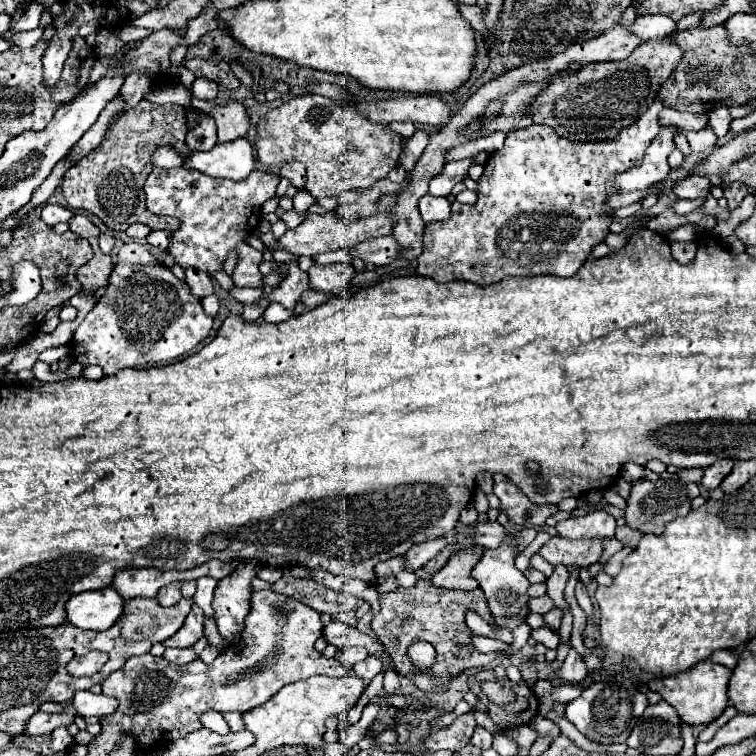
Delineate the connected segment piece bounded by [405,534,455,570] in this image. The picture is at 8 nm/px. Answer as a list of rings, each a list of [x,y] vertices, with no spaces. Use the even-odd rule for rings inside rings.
[[[455,534],[441,536],[441,538],[435,538],[435,540],[427,540],[423,544],[415,544],[415,548],[409,548],[407,554],[405,554],[407,560],[409,560],[409,568],[415,570],[415,568],[425,566],[431,558],[435,558],[443,548],[447,548],[453,542],[455,542]]]

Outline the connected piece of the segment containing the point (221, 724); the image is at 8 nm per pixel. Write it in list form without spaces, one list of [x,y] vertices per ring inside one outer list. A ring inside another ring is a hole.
[[[207,712],[201,716],[201,724],[213,732],[219,732],[219,734],[227,734],[229,732],[229,726],[227,722],[223,720],[223,714],[217,714],[217,712]]]

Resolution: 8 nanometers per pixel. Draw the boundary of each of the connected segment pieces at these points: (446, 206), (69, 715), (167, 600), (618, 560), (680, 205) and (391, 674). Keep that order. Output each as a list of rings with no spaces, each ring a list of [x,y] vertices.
[[[425,194],[419,200],[419,212],[425,224],[435,220],[447,220],[451,216],[451,204],[447,202],[447,198],[435,198],[431,194]]]
[[[71,704],[65,706],[65,712],[61,714],[45,714],[45,712],[35,712],[29,722],[27,722],[27,728],[25,728],[25,736],[47,736],[51,734],[57,726],[67,726],[73,722],[75,718],[75,710]]]
[[[177,582],[177,584],[169,584],[169,586],[161,588],[155,598],[159,600],[159,604],[163,604],[163,608],[175,606],[181,600],[181,584]]]
[[[624,546],[622,550],[619,552],[615,553],[605,564],[603,571],[610,575],[610,576],[615,576],[621,569],[621,566],[623,564],[623,560],[625,557],[627,557],[630,553],[632,553],[631,548],[628,546]]]
[[[677,200],[675,204],[673,204],[673,210],[677,212],[677,214],[689,214],[689,212],[693,212],[695,208],[699,208],[703,204],[703,200]]]
[[[389,666],[385,670],[385,674],[383,674],[383,686],[385,686],[387,694],[395,694],[399,690],[399,686],[401,686],[399,684],[399,674],[397,674],[397,670],[393,666]]]

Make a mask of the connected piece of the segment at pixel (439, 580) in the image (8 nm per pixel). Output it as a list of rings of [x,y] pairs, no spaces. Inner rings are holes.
[[[481,546],[471,548],[471,552],[459,552],[449,558],[449,562],[435,572],[431,582],[441,588],[459,588],[459,590],[473,590],[479,584],[471,580],[471,568],[477,564],[479,556],[483,554]]]

